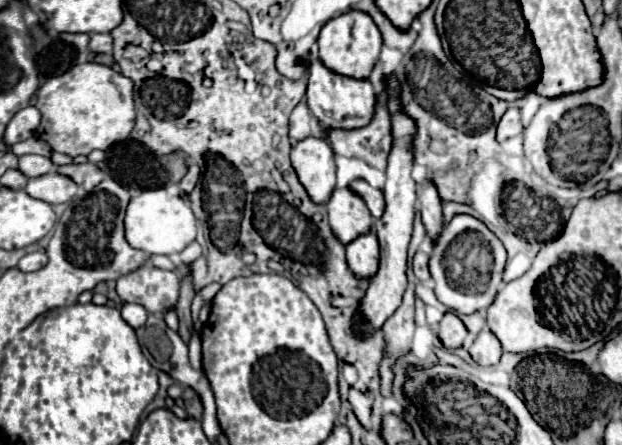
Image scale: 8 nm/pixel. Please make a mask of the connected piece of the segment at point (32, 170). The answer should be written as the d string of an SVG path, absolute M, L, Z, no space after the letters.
M27 154L19 158L19 170L27 176L27 178L35 178L41 174L51 172L55 166L51 162L51 158L47 156L37 156L37 154Z

